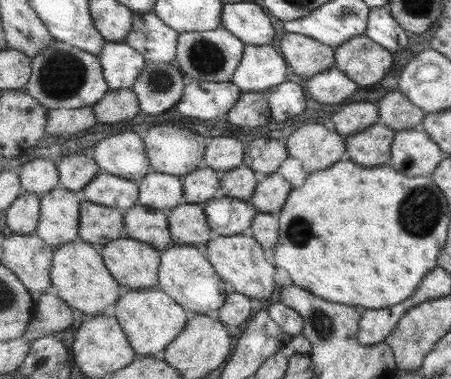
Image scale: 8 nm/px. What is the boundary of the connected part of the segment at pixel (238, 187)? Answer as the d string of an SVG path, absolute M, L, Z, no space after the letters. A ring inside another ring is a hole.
M245 163L235 170L221 173L221 193L246 201L256 192L261 176Z

